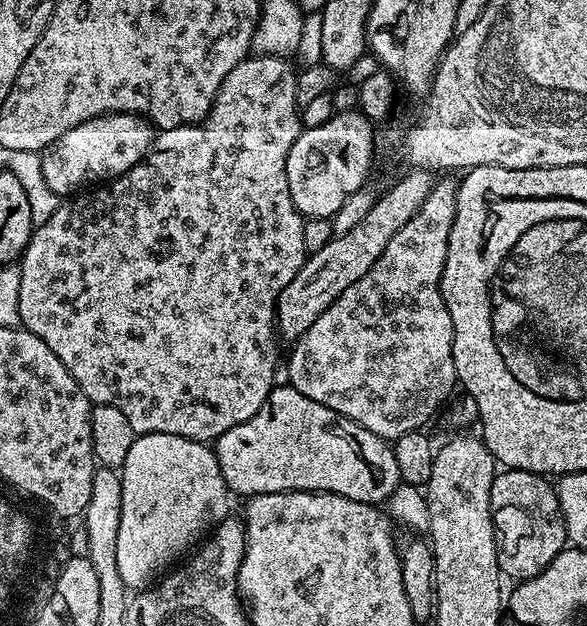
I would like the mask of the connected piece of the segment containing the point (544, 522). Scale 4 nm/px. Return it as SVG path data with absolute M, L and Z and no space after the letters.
M504 469L493 478L491 506L496 534L497 565L504 577L529 579L539 574L567 546L566 524L558 506L556 487L536 472Z

